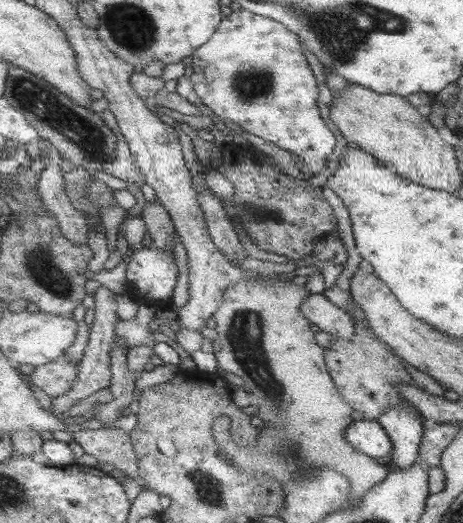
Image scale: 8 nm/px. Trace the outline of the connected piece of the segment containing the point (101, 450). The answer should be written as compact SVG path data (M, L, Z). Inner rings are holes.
M83 429L76 430L73 440L94 457L103 459L114 468L125 471L128 475L139 475L138 456L130 437L122 429Z

